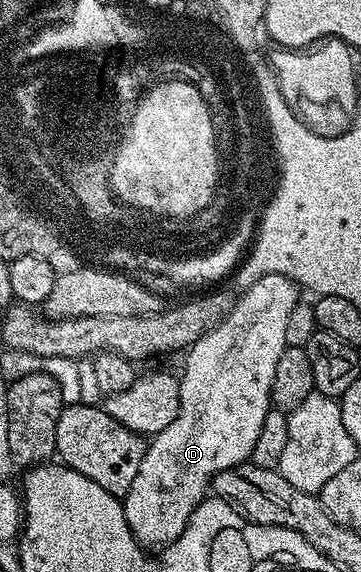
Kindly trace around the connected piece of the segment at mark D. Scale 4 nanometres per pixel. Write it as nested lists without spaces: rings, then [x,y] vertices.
[[[283,274],[264,275],[260,280],[256,280],[256,284],[247,286],[241,291],[242,298],[240,294],[240,297],[234,303],[234,307],[230,310],[230,315],[219,326],[212,328],[204,336],[200,336],[200,340],[196,340],[196,344],[192,344],[189,350],[185,351],[184,358],[186,358],[186,363],[183,364],[182,374],[180,373],[178,378],[180,412],[176,416],[176,420],[172,420],[172,424],[168,424],[168,428],[164,428],[159,434],[153,435],[149,439],[146,455],[140,464],[140,468],[136,468],[136,477],[132,479],[130,491],[121,499],[124,516],[128,520],[134,539],[142,543],[143,547],[151,548],[150,546],[158,546],[157,548],[165,548],[170,543],[175,542],[184,532],[192,512],[200,505],[202,499],[207,497],[208,487],[213,483],[215,476],[228,468],[250,462],[250,453],[252,452],[252,447],[256,444],[256,439],[260,436],[260,427],[264,425],[264,416],[268,416],[268,412],[272,408],[270,401],[272,376],[276,376],[276,364],[280,361],[282,353],[286,351],[285,333],[287,331],[288,316],[291,315],[293,309],[300,303],[298,293],[300,293],[300,287],[293,278]]]

